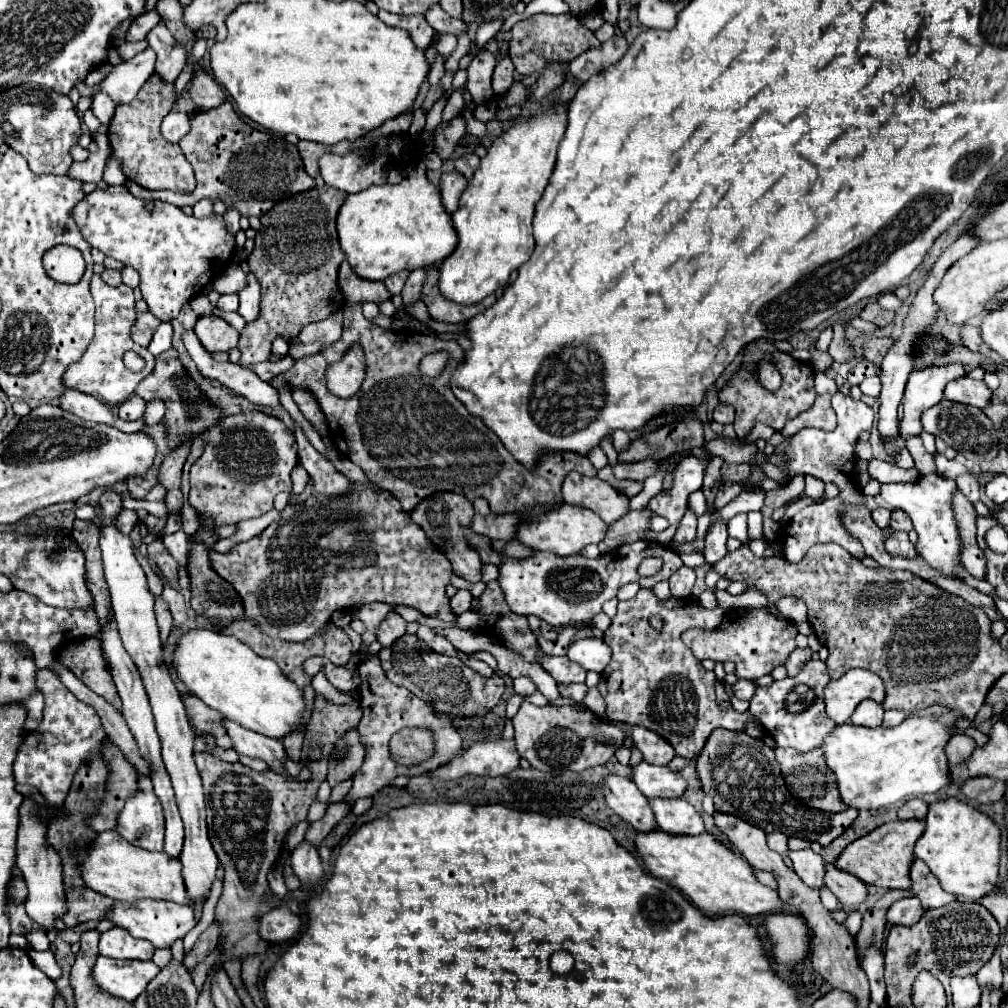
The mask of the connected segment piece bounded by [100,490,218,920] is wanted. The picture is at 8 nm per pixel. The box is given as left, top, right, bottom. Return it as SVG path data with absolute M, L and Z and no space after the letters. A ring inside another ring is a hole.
M106 490L100 496L100 516L104 516L102 524L102 536L100 536L100 548L102 548L102 560L104 560L104 576L112 594L112 610L114 610L114 620L118 626L118 634L122 638L122 644L130 658L134 660L140 678L144 682L146 694L152 700L152 712L156 718L156 730L162 742L162 758L166 764L166 770L172 778L172 786L176 792L180 816L184 820L186 828L186 840L184 848L180 854L182 862L182 878L190 896L190 906L194 908L196 920L202 918L202 908L206 902L206 896L210 894L212 882L216 878L218 870L218 858L216 852L212 850L212 844L208 840L208 830L206 830L206 808L204 808L204 792L202 792L202 782L200 774L196 770L196 764L192 760L192 744L194 744L194 730L190 728L190 722L184 712L184 704L180 700L180 692L176 690L168 668L164 666L164 656L162 656L162 644L160 644L160 634L158 634L158 624L154 616L154 596L148 590L146 584L146 574L136 560L134 548L130 538L122 536L112 518L120 512L122 508L122 498L114 490Z

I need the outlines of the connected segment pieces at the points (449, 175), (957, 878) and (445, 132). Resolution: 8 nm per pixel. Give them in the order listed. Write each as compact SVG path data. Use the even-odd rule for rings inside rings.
M446 172L440 176L442 204L448 214L452 214L458 208L458 198L466 186L468 186L468 180L460 172Z
M956 798L940 800L930 804L926 830L916 842L914 854L926 862L946 892L956 894L958 898L980 900L998 882L1000 830L988 816L974 810L966 802Z
M462 116L452 118L450 122L440 122L434 130L432 130L432 144L434 144L434 152L442 158L448 160L456 148L456 144L462 140L462 136L466 134L466 120Z

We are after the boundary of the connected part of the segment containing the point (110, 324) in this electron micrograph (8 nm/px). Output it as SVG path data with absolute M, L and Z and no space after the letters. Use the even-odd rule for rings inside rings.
M94 274L90 283L90 292L96 302L96 334L94 334L94 340L90 342L90 346L86 348L84 356L80 358L80 362L68 366L68 370L64 372L64 386L70 390L78 390L78 392L90 394L94 398L100 398L110 406L122 404L124 400L128 400L132 396L138 382L154 370L154 356L148 354L146 348L132 342L130 330L132 330L132 322L136 320L133 289L126 284L120 284L114 288L114 286L106 284L100 276ZM126 350L136 350L146 360L146 366L138 374L130 372L124 366L122 354Z

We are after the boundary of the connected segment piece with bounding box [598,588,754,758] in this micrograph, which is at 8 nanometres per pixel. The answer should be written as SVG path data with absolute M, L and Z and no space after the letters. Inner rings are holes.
M644 588L632 600L618 602L618 612L612 618L610 628L604 632L604 642L610 646L612 658L610 658L608 666L604 668L604 672L600 674L600 684L598 684L598 690L608 706L606 718L626 722L630 726L634 726L634 724L646 726L648 730L666 738L674 746L676 754L684 756L684 758L698 756L706 738L718 726L724 726L728 730L744 730L746 720L754 720L752 714L750 712L738 714L736 710L724 712L718 708L718 704L714 700L714 682L716 682L714 672L704 670L700 666L700 662L694 658L694 654L680 640L680 634L688 628L714 630L722 622L722 614L724 614L724 610L720 610L720 608L706 610L706 608L694 606L694 598L658 600L652 590L644 590ZM654 614L658 614L662 618L662 622L664 622L662 630L656 630L650 626L648 620Z

